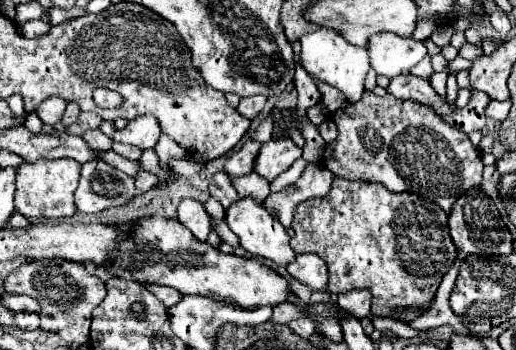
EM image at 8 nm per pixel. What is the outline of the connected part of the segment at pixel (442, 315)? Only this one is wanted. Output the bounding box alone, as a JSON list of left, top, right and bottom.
[410,256,468,334]

